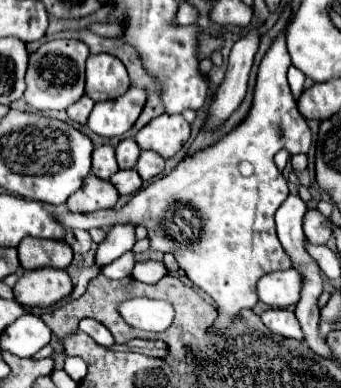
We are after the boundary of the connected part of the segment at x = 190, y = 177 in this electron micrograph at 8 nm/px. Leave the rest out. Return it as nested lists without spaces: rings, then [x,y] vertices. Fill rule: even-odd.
[[[283,29],[273,39],[269,51],[265,53],[259,65],[251,109],[237,127],[233,127],[227,135],[223,135],[219,141],[215,141],[207,149],[201,149],[193,155],[185,155],[169,175],[143,187],[121,209],[105,209],[97,213],[67,211],[63,215],[55,215],[67,229],[91,229],[91,227],[109,229],[119,223],[143,225],[147,229],[147,239],[151,243],[151,249],[161,251],[161,253],[171,253],[177,259],[179,267],[185,271],[187,279],[199,289],[203,289],[207,295],[211,295],[211,299],[217,303],[219,315],[207,333],[209,337],[217,337],[221,329],[227,329],[231,323],[235,323],[235,319],[239,319],[239,313],[243,309],[253,309],[253,305],[259,301],[257,289],[255,289],[259,277],[271,271],[291,267],[291,261],[283,253],[283,247],[277,239],[275,221],[273,221],[275,211],[289,197],[289,185],[285,177],[277,171],[273,157],[281,149],[287,149],[291,155],[307,153],[311,147],[311,129],[307,121],[303,119],[303,115],[297,111],[297,101],[291,95],[289,83],[287,83],[289,65],[291,65],[291,59],[285,49],[285,29]],[[243,163],[249,165],[251,173],[243,173]],[[179,207],[191,207],[191,211],[199,215],[199,223],[191,227],[191,235],[195,235],[195,239],[175,239],[175,235],[167,235],[167,215],[171,215],[171,211],[179,211]]]

